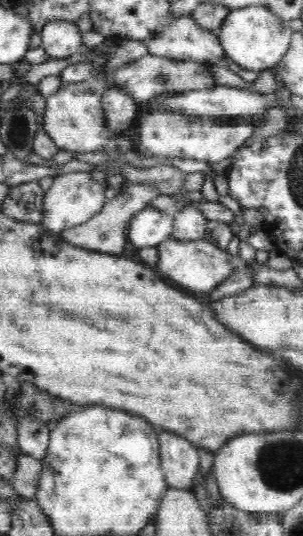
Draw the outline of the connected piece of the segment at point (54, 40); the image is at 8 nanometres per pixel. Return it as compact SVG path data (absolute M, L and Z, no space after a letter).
M69 23L47 24L41 32L41 46L49 58L67 58L80 52L83 45L78 27Z

